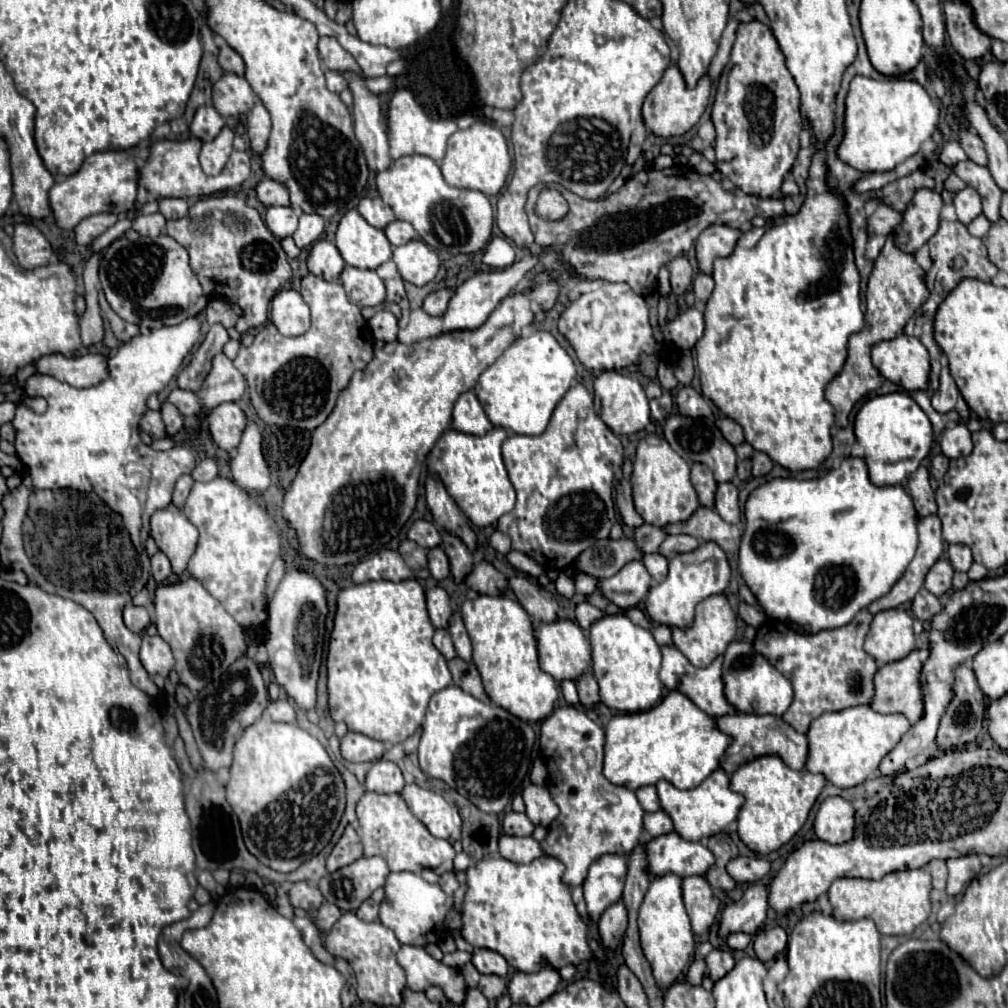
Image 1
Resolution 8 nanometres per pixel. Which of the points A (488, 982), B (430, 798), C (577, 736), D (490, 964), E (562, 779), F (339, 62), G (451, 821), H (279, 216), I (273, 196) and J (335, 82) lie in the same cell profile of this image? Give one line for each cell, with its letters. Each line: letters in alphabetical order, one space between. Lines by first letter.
A
B G
C E
D
F
H
I
J

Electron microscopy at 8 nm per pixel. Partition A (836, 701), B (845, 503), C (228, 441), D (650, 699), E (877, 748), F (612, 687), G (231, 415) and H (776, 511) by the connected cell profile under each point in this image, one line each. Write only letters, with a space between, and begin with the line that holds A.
A
B H
C G
D F
E

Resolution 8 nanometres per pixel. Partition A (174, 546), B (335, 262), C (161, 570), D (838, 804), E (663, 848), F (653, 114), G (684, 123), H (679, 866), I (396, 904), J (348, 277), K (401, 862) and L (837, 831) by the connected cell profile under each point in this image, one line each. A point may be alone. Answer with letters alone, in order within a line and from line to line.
A
B
C
D L
E H
F G
I
J
K

